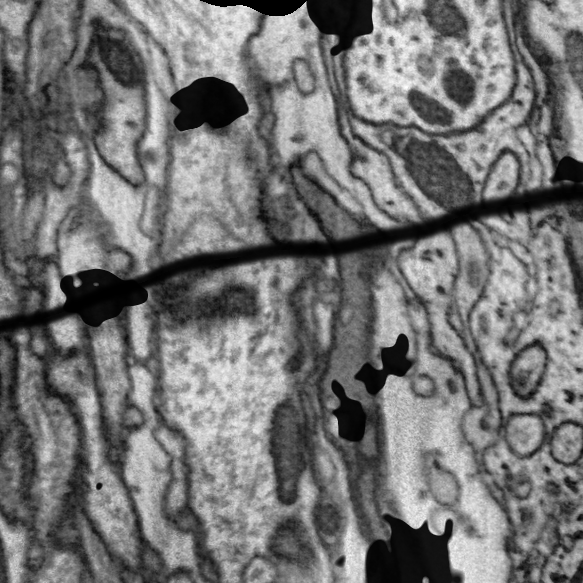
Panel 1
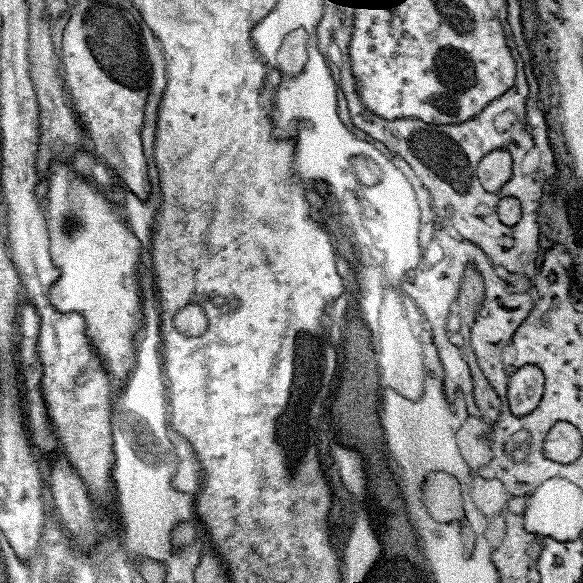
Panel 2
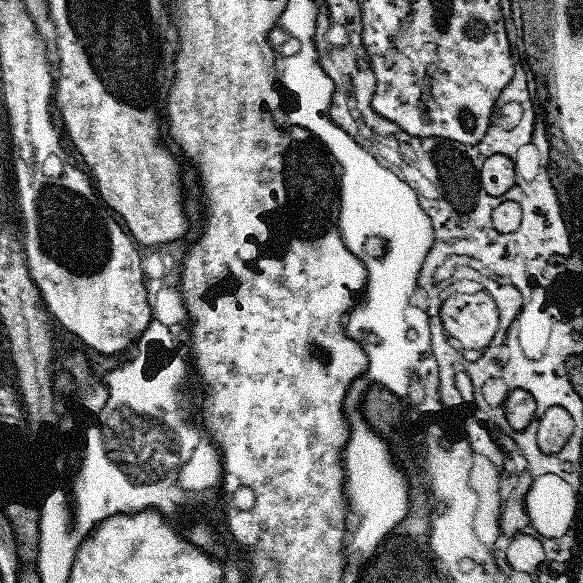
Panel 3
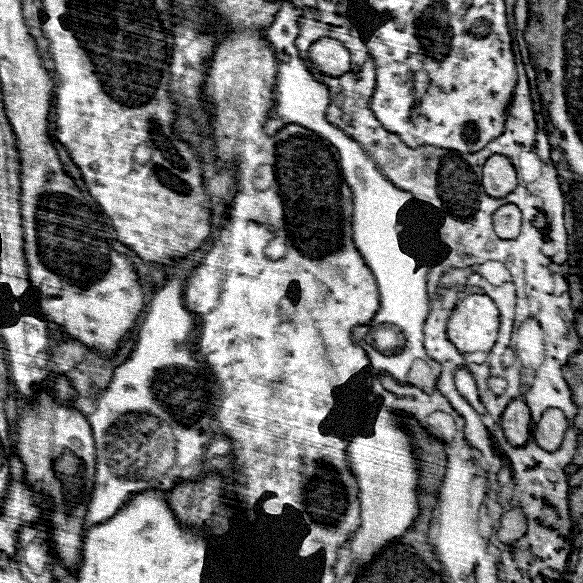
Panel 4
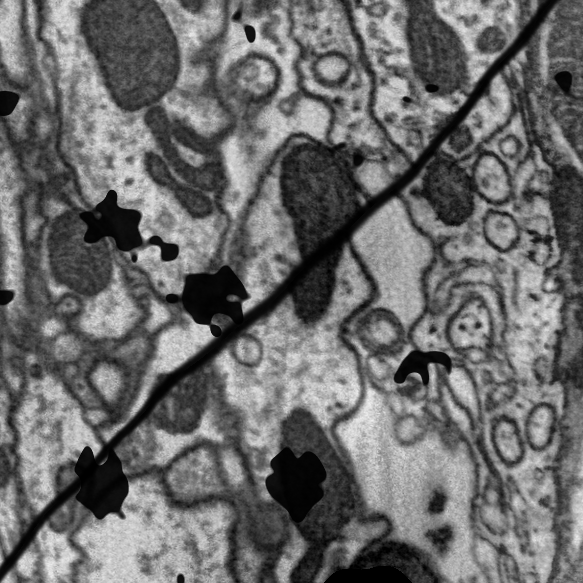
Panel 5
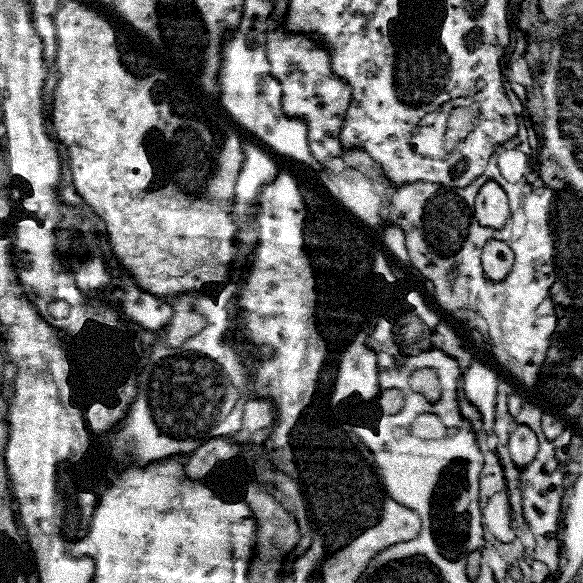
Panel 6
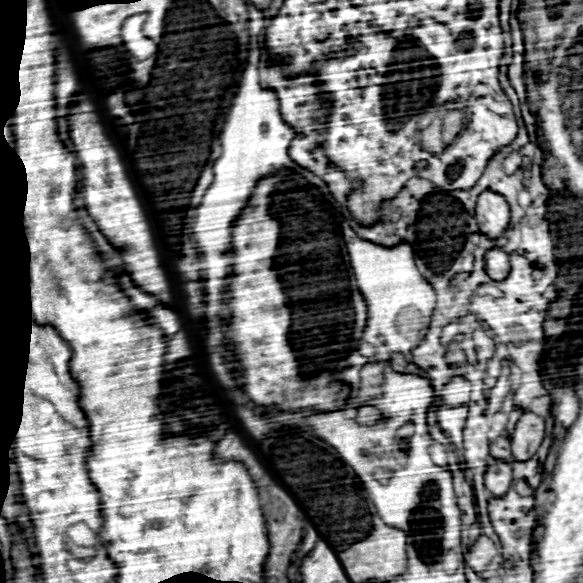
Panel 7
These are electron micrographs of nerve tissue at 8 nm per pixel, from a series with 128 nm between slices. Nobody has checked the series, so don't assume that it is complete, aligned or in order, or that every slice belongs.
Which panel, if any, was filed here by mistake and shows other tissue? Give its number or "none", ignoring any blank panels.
none

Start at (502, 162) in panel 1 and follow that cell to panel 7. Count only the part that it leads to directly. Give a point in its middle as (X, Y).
(493, 212)

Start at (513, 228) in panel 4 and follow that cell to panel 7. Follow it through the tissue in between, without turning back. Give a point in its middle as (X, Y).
(497, 263)

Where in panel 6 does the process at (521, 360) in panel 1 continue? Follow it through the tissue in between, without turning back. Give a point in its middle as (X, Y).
(522, 445)

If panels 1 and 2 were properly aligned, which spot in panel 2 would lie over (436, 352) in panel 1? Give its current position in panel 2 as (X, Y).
(439, 364)

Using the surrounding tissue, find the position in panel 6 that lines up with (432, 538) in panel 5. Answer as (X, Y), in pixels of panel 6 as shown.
(446, 534)

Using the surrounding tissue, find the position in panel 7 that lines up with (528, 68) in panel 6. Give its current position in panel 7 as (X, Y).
(525, 65)

